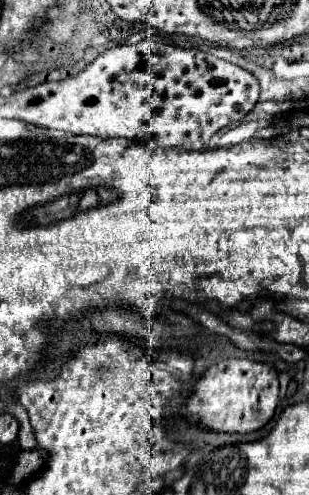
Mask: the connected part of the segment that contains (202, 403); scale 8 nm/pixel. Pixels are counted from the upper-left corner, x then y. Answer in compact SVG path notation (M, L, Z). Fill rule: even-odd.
M221 359L203 373L193 395L183 407L183 415L213 431L247 433L263 427L273 417L277 403L279 381L271 363L251 359Z

